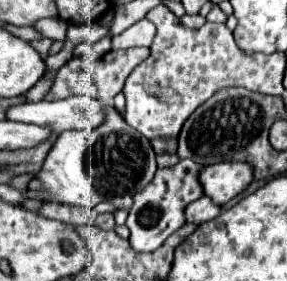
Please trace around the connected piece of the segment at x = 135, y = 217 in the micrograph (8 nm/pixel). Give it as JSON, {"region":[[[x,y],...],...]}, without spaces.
{"region":[[[180,159],[174,167],[156,169],[152,181],[134,195],[134,205],[130,207],[126,227],[130,229],[130,245],[138,253],[148,253],[158,249],[174,231],[178,231],[182,225],[186,225],[184,209],[192,201],[204,195],[204,189],[198,181],[200,165],[192,159]]]}

